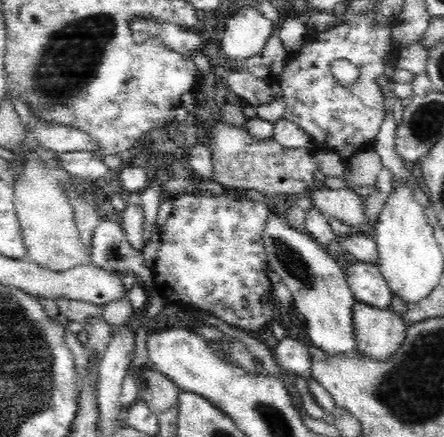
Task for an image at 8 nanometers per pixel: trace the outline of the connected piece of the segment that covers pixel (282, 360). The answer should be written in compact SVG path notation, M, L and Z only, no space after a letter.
M290 337L278 341L274 349L274 359L280 367L307 380L312 378L312 359L308 345Z

